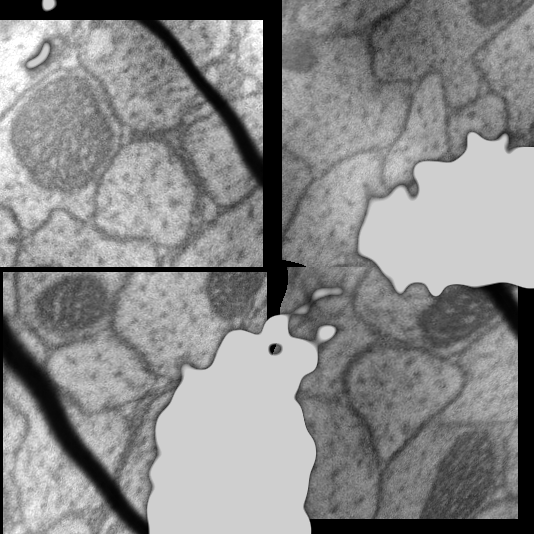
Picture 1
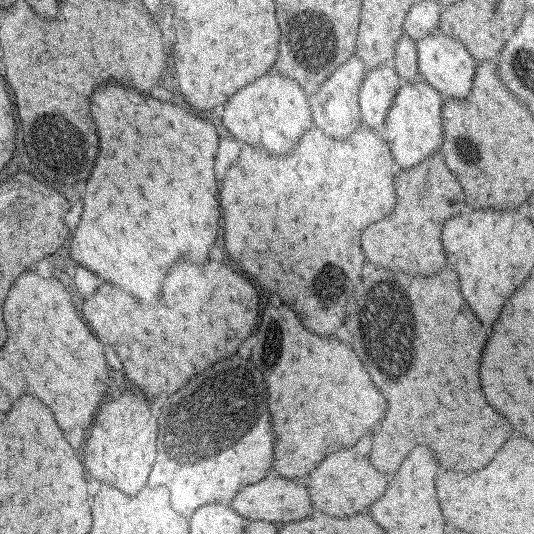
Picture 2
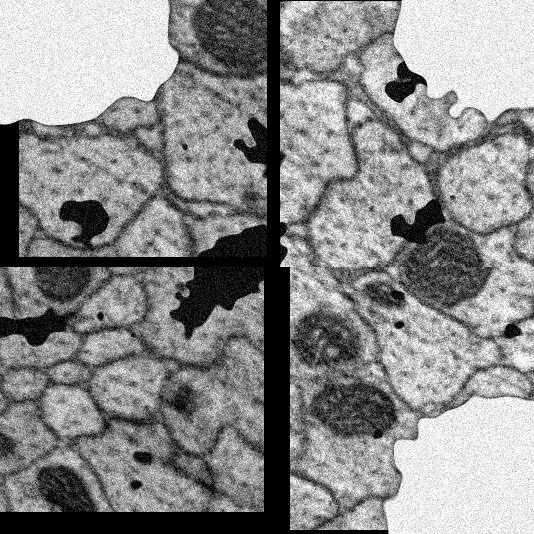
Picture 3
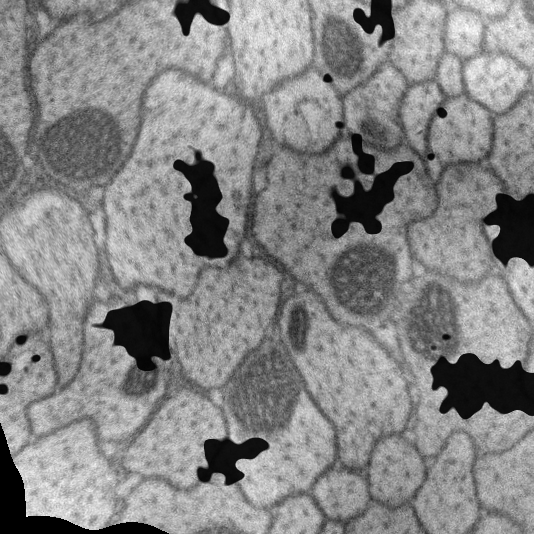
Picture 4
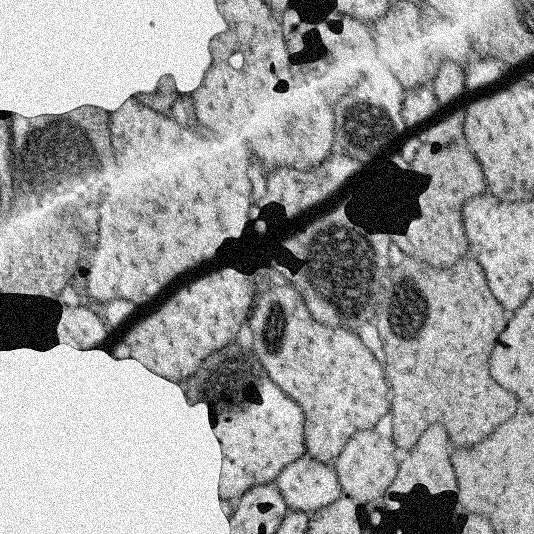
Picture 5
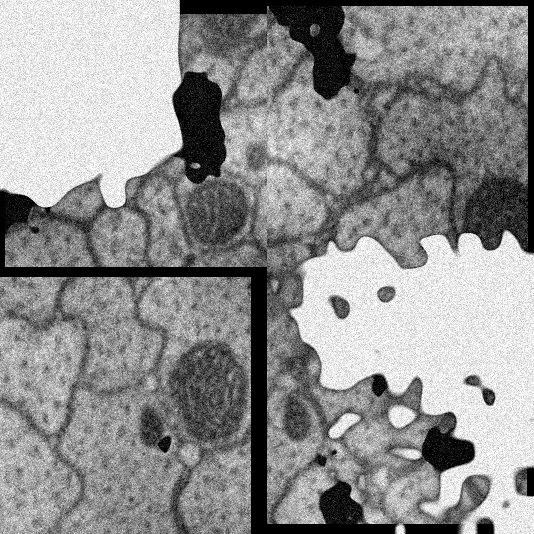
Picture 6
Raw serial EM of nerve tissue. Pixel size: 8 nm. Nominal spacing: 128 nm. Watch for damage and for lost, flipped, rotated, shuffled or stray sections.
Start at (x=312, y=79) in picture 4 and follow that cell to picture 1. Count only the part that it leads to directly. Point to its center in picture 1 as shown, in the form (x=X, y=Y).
(x=102, y=375)

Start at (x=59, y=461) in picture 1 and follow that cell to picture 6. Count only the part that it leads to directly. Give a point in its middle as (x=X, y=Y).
(x=235, y=321)

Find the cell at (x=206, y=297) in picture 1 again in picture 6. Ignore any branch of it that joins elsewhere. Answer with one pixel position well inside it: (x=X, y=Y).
(x=317, y=126)

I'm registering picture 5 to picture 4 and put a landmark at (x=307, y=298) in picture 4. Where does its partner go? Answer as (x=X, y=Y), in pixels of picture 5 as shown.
(x=281, y=273)

